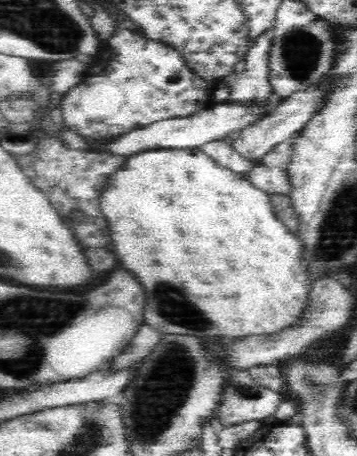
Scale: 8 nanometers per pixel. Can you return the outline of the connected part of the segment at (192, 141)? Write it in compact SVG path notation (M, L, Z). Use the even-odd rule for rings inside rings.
M271 99L258 102L227 101L214 103L209 108L200 109L185 117L175 117L170 120L157 121L147 128L119 137L106 145L98 145L98 151L109 151L124 156L131 156L145 151L161 151L161 149L195 149L207 145L211 141L226 141L233 134L241 134L246 128L257 125L269 113L275 111L277 105L273 105Z

